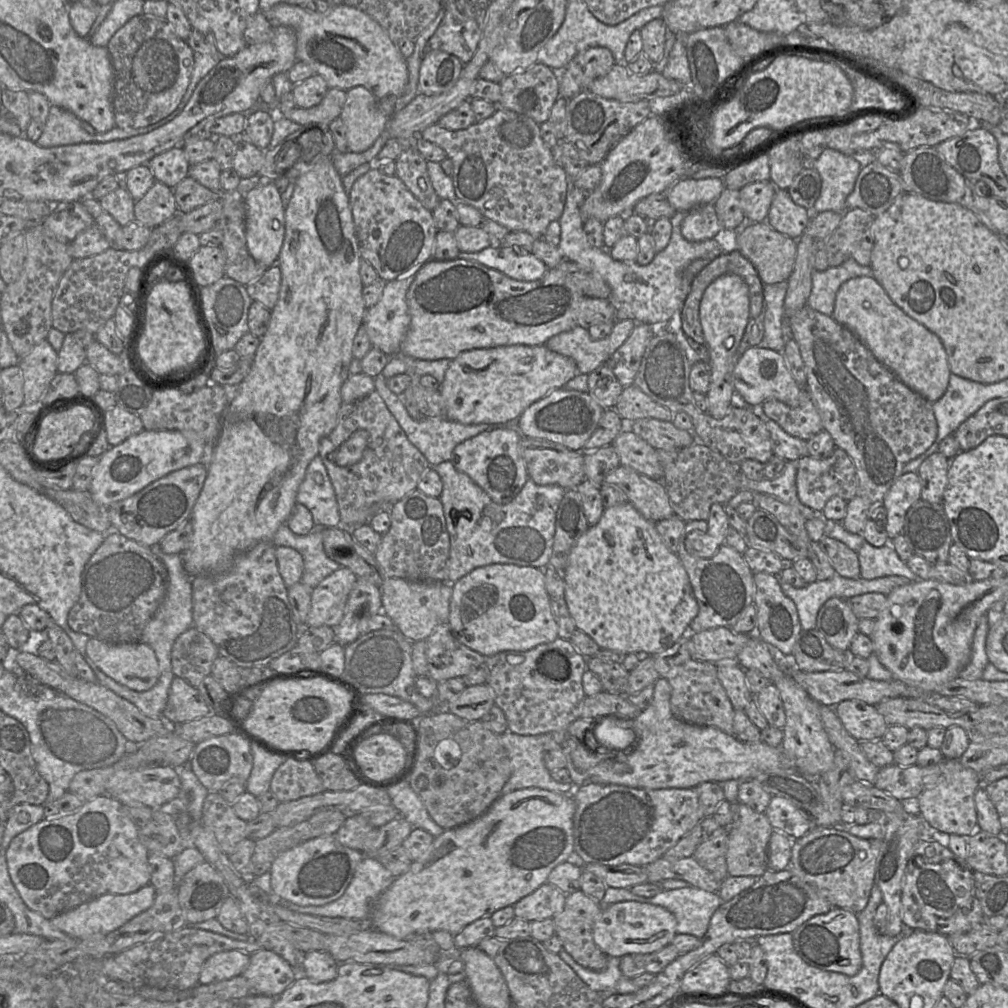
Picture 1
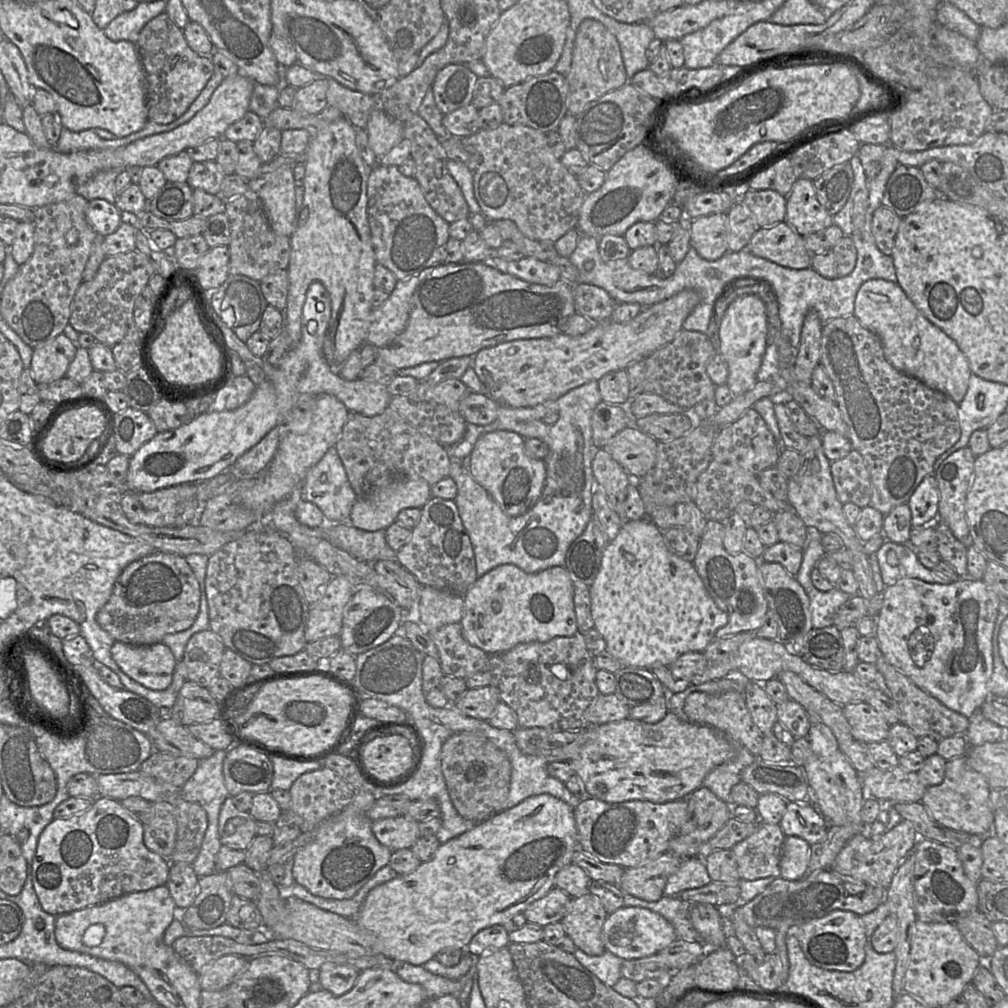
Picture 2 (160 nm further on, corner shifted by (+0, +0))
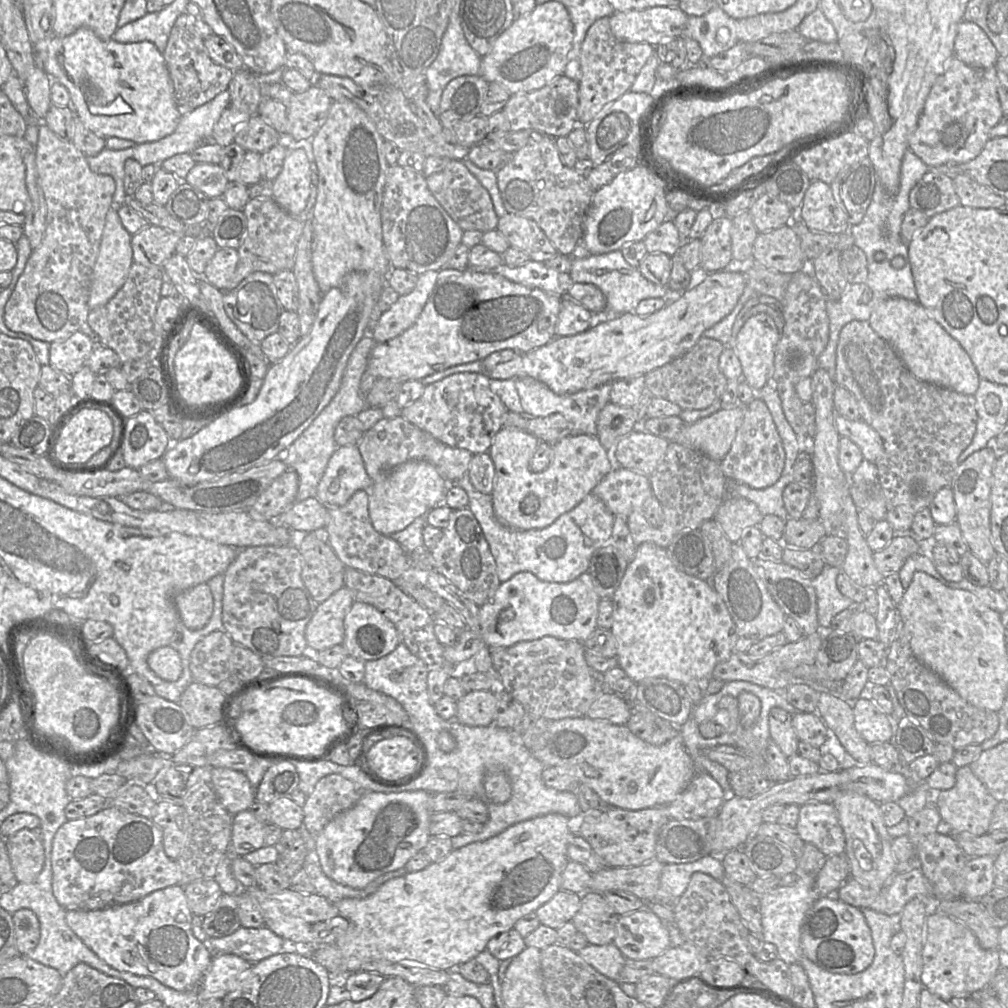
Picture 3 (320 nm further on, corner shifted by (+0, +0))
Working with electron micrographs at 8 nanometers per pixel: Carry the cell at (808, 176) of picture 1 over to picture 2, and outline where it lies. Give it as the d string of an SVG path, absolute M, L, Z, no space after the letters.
M849 162L833 166L813 180L816 197L831 214L838 213L850 198L854 182L854 172Z

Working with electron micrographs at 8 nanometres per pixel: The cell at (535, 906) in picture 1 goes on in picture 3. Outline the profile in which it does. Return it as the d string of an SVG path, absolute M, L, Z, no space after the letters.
M559 890L548 902L535 911L540 924L557 930L571 922L580 909L581 895Z

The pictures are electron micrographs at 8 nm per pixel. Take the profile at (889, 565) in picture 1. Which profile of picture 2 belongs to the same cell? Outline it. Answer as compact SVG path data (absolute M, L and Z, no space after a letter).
M885 541L880 549L873 554L880 565L882 581L886 586L895 585L904 578L917 578L931 584L949 584L950 578L939 576L923 566L918 559L918 553L905 544L895 544Z

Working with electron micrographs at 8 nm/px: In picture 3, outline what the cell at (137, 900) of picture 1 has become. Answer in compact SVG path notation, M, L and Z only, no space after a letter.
M174 885L154 891L127 904L100 910L67 911L65 920L83 943L112 968L138 976L149 976L169 988L185 991L202 982L214 958L211 948L193 935L192 917L193 914L188 906L184 887Z

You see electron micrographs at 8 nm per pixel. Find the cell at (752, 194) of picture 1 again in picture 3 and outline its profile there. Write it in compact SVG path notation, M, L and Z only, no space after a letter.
M765 193L753 203L749 212L758 232L764 233L789 225L793 209L786 202Z

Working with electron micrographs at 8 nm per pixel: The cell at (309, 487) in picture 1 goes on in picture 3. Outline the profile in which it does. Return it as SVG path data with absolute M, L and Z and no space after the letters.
M344 445L329 459L315 497L327 508L339 507L358 490L370 490L373 483L357 445Z

